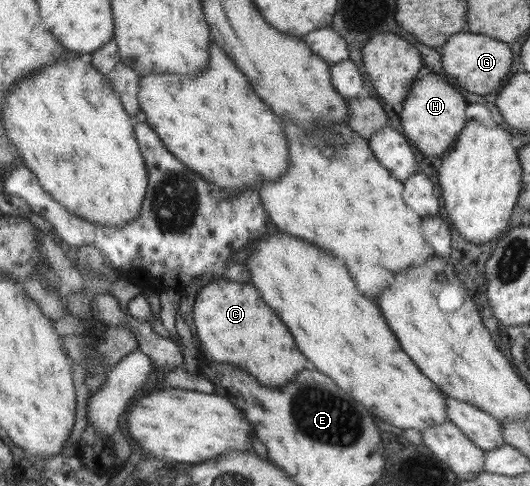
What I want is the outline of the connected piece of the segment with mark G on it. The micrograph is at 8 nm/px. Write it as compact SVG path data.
M458 32L448 38L448 42L442 48L442 68L448 76L452 76L464 90L472 94L488 94L500 86L500 80L508 74L512 62L512 52L506 44L496 42L492 38L486 38L482 34L468 34Z

